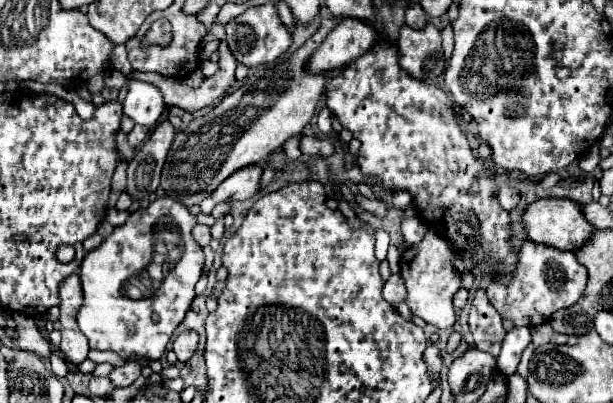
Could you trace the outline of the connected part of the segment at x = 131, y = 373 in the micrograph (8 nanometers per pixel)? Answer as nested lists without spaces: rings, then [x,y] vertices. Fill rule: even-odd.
[[[129,361],[129,363],[121,365],[121,367],[115,367],[115,369],[111,371],[109,379],[111,379],[117,387],[127,387],[127,385],[131,385],[139,375],[141,375],[141,365]]]

